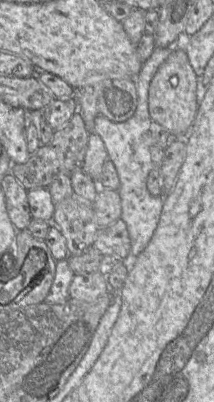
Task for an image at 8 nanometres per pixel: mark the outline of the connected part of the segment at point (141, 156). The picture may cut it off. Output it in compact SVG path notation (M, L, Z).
M156 47L150 57L142 65L139 74L135 77L138 102L135 113L132 117L124 122L113 122L103 115L98 115L94 120L94 133L98 134L104 142L105 148L108 153L108 158L111 160L116 168L120 186L117 190L121 199L121 217L126 224L129 238L130 238L130 253L127 257L127 261L130 262L136 258L147 246L150 241L160 218L160 214L163 207L163 196L152 196L147 189L147 177L151 169L154 167L150 158L150 146L152 145L151 135L149 134L149 128L152 119L148 110L148 91L150 82L156 73L159 66L166 60L166 58L172 52L173 47Z

